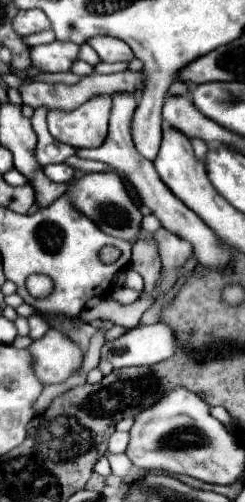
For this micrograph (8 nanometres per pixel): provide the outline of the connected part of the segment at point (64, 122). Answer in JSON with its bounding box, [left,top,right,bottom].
[47,95,112,149]

